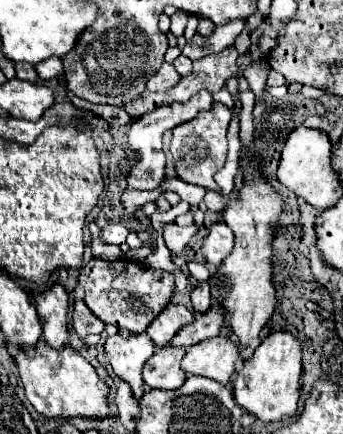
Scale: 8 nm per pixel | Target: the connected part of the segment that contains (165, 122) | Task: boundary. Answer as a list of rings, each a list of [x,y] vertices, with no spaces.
[[[197,91],[189,101],[185,103],[167,103],[167,105],[159,105],[157,109],[153,109],[151,113],[145,113],[143,117],[139,117],[131,129],[129,129],[129,149],[139,157],[137,167],[133,167],[133,175],[127,177],[127,189],[157,189],[163,181],[163,171],[165,171],[165,153],[161,149],[161,139],[163,133],[193,119],[197,113],[201,111],[209,111],[211,109],[211,93],[209,91]]]

